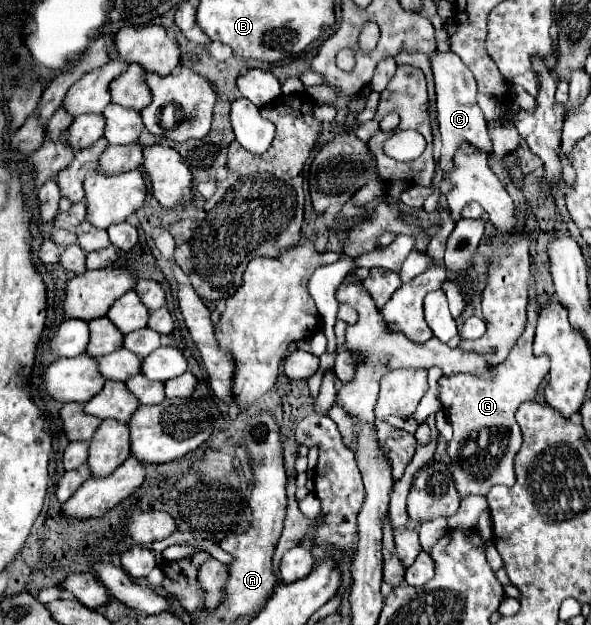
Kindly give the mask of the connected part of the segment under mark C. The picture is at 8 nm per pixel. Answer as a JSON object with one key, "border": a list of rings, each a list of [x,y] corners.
{"border":[[[434,51],[430,61],[432,61],[432,71],[434,71],[434,81],[436,81],[438,124],[442,138],[440,165],[444,171],[450,171],[452,169],[452,157],[454,157],[460,143],[468,141],[470,145],[474,145],[486,153],[490,151],[492,143],[488,137],[484,115],[476,103],[476,81],[474,81],[474,75],[470,73],[470,69],[452,51],[446,51],[446,53]]]}

